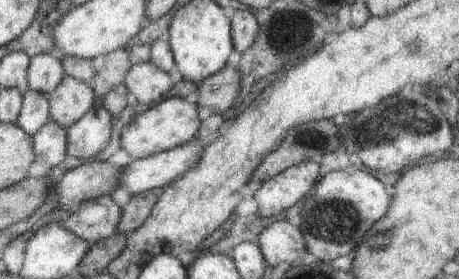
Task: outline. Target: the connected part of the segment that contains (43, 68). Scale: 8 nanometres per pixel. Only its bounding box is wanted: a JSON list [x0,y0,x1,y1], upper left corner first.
[26,53,64,96]

